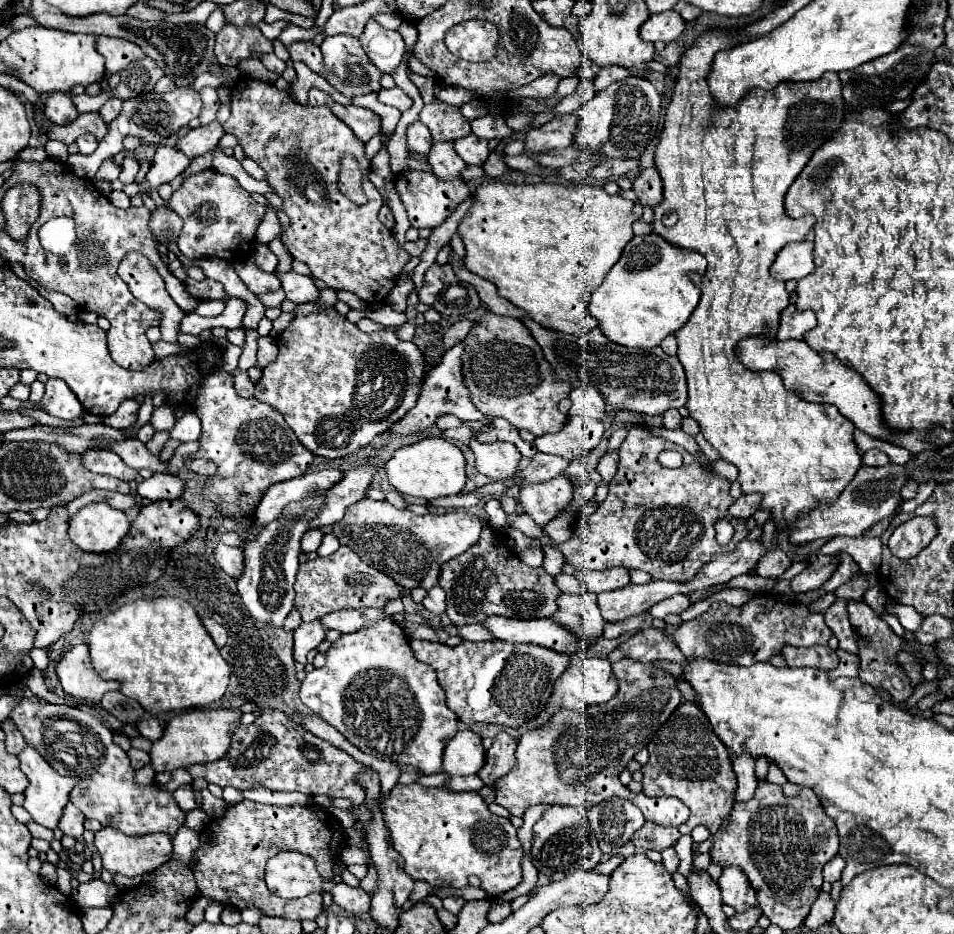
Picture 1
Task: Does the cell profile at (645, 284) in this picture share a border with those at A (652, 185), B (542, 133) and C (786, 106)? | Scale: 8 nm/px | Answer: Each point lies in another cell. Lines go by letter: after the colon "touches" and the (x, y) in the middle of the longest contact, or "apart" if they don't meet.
A: apart
B: apart
C: touches (682, 249)

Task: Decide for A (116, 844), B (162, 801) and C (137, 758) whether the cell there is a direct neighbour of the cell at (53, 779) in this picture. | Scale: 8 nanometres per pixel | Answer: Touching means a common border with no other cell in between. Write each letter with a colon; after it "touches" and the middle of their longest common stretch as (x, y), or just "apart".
A: apart
B: touches (54, 769)
C: apart

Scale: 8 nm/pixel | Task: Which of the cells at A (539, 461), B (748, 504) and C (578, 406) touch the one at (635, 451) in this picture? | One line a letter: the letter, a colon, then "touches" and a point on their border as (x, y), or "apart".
A: apart
B: touches (731, 514)
C: apart

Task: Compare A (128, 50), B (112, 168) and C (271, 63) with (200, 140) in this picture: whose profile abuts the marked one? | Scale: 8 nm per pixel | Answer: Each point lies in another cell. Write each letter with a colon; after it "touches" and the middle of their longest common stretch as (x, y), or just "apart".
A: apart
B: apart
C: apart

